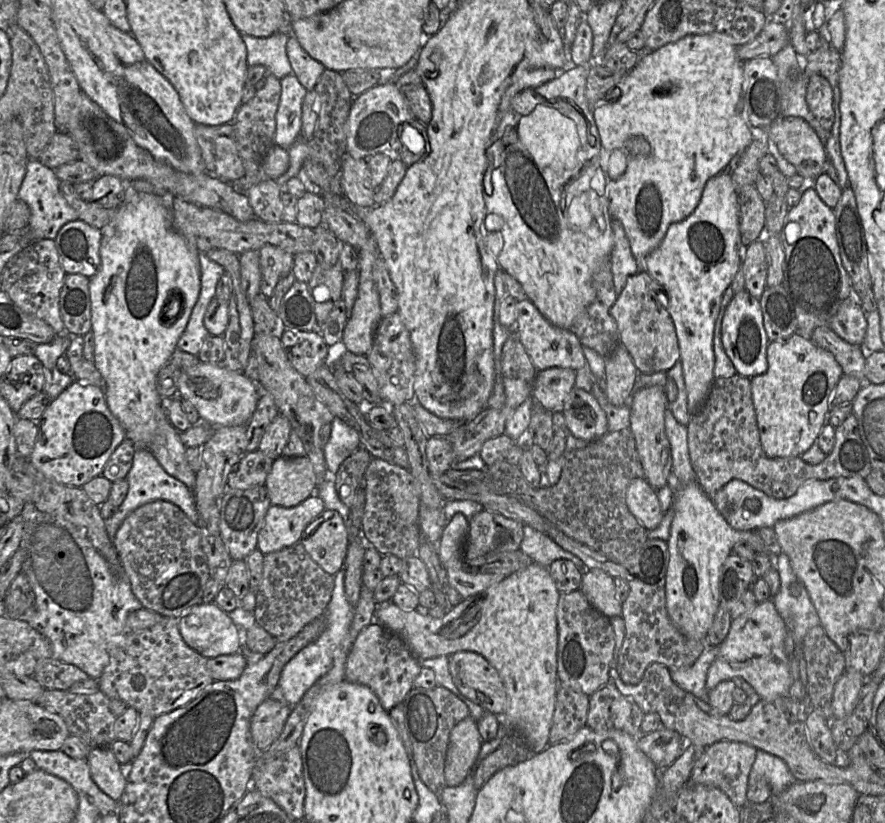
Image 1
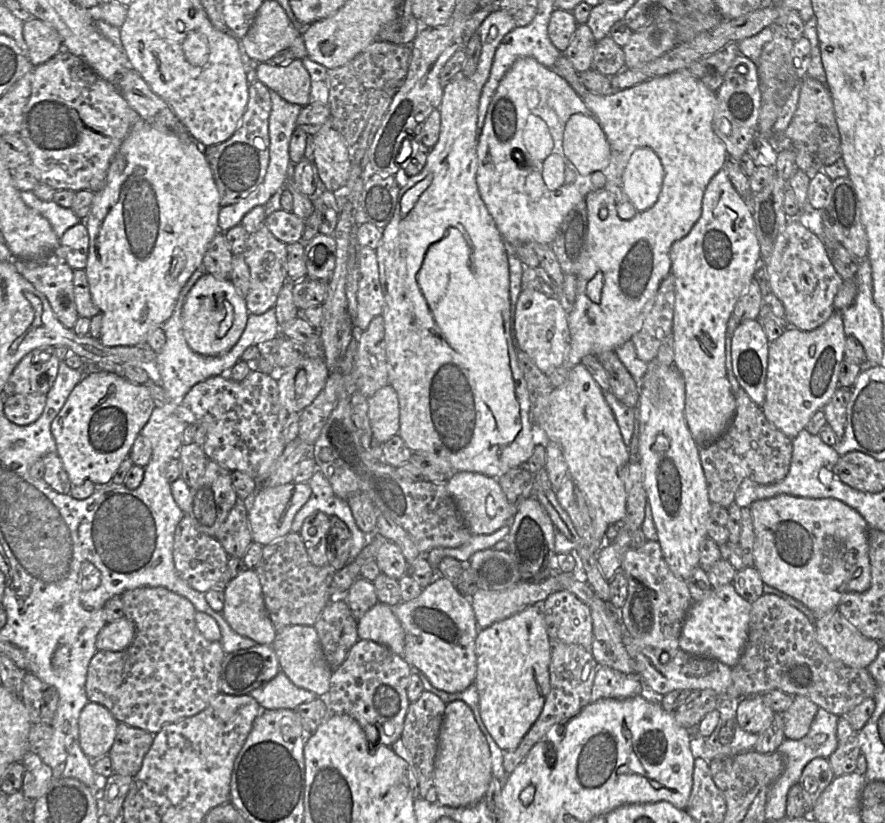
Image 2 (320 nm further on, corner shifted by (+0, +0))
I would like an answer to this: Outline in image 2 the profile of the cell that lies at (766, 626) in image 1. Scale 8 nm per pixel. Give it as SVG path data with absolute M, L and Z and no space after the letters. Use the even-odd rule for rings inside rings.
M732 583L711 592L698 602L693 602L688 610L679 638L683 651L704 658L711 658L734 667L748 640L750 612L752 604L742 598Z

